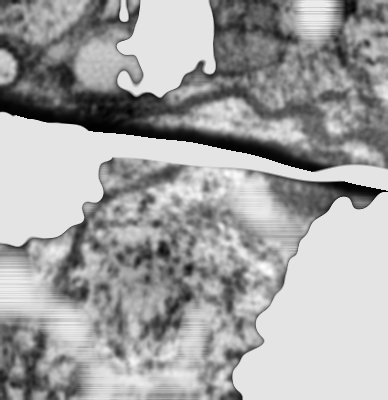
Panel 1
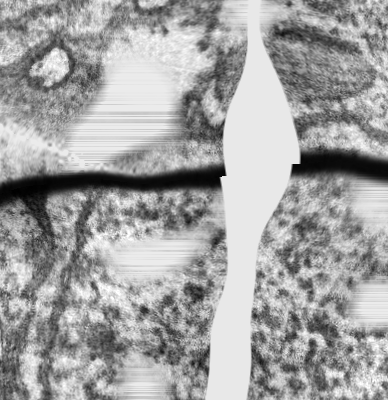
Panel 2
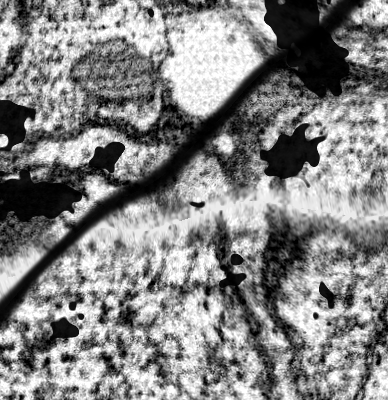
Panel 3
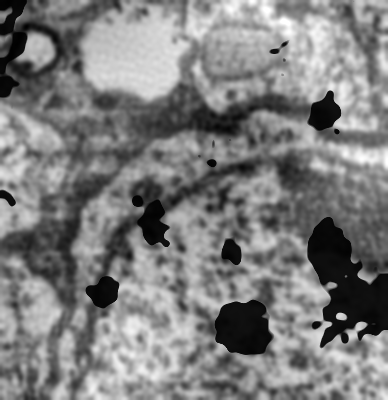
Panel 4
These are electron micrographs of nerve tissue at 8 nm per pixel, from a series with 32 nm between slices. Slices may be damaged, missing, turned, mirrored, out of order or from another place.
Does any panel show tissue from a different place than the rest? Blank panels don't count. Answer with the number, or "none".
none

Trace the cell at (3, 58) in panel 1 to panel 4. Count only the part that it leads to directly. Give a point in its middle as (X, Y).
(37, 50)

